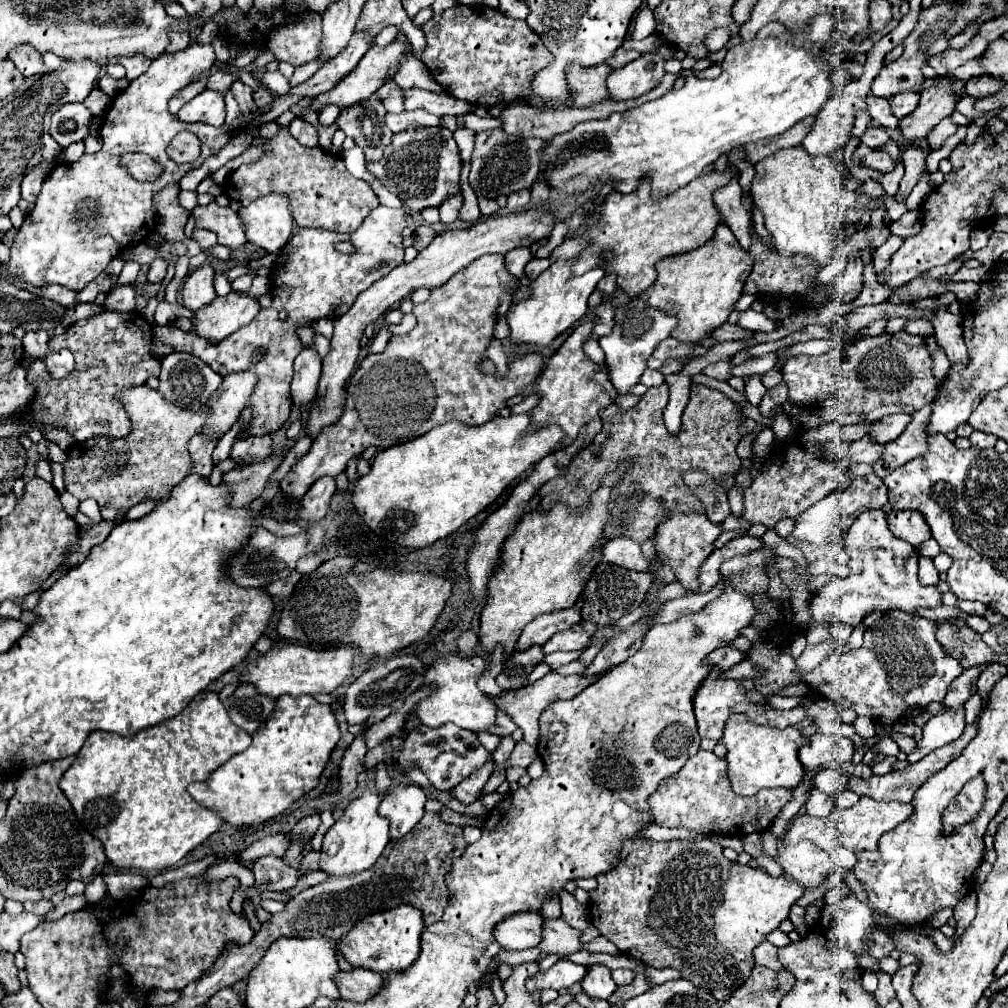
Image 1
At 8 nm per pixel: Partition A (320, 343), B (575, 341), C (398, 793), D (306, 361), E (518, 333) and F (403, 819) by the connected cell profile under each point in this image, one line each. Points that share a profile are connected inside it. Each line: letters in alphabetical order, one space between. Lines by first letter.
A
B
C F
D
E

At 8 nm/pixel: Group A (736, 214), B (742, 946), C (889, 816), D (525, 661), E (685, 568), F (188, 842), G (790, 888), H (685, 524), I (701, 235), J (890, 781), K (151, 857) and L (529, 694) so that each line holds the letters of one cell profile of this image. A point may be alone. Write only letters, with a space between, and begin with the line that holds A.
A
B G
C
D
E H
F K
I
J
L

